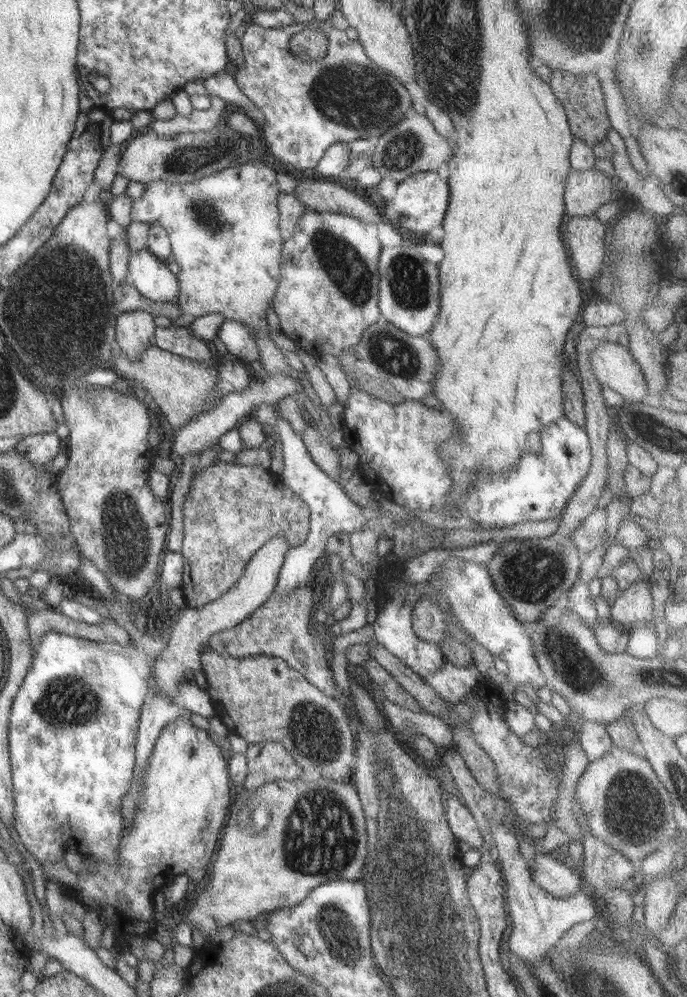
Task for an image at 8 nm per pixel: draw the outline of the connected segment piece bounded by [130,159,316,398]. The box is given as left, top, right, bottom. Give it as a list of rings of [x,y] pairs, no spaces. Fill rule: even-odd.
[[[254,159],[244,164],[234,165],[205,177],[190,178],[186,182],[152,181],[146,183],[146,189],[140,197],[134,199],[130,218],[132,221],[158,224],[166,230],[171,243],[172,256],[179,264],[177,273],[178,293],[177,304],[182,310],[184,324],[208,313],[220,313],[225,319],[232,319],[246,323],[258,343],[260,362],[267,377],[274,373],[286,373],[294,377],[296,382],[302,383],[309,398],[316,396],[310,380],[305,374],[290,368],[284,362],[284,352],[280,350],[270,338],[266,311],[270,304],[274,304],[276,287],[280,281],[282,264],[282,244],[280,235],[280,212],[278,212],[278,195],[281,191],[277,182],[278,173],[264,165],[262,160]]]

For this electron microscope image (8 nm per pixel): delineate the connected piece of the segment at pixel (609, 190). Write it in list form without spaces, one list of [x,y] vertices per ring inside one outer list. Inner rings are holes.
[[[595,168],[579,171],[571,169],[564,191],[565,214],[590,216],[603,204],[615,198],[612,179]]]

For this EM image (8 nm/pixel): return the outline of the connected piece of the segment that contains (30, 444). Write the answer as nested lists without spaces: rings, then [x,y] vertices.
[[[55,432],[34,434],[25,436],[14,450],[32,464],[46,465],[61,450],[60,442],[61,440]]]

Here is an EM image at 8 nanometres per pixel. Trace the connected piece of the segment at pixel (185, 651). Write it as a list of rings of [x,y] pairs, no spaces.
[[[276,535],[262,545],[249,563],[244,568],[242,577],[234,583],[234,586],[219,596],[214,602],[193,609],[185,607],[178,613],[178,621],[172,625],[171,632],[166,638],[166,647],[160,652],[152,667],[152,674],[156,678],[156,690],[160,695],[168,695],[174,700],[178,699],[177,686],[180,683],[192,681],[193,673],[202,671],[201,654],[196,649],[210,640],[216,632],[232,630],[236,624],[240,624],[255,610],[268,603],[274,593],[277,579],[284,563],[286,553],[290,550],[290,543],[284,535]]]

